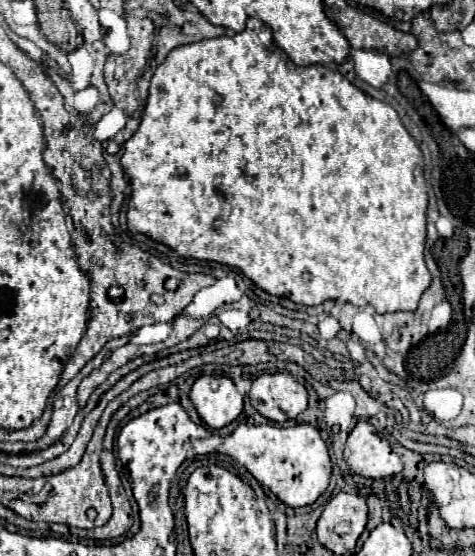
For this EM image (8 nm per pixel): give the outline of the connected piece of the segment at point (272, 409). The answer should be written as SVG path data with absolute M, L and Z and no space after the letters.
M289 372L263 374L253 382L249 400L267 420L285 422L307 408L307 390Z

